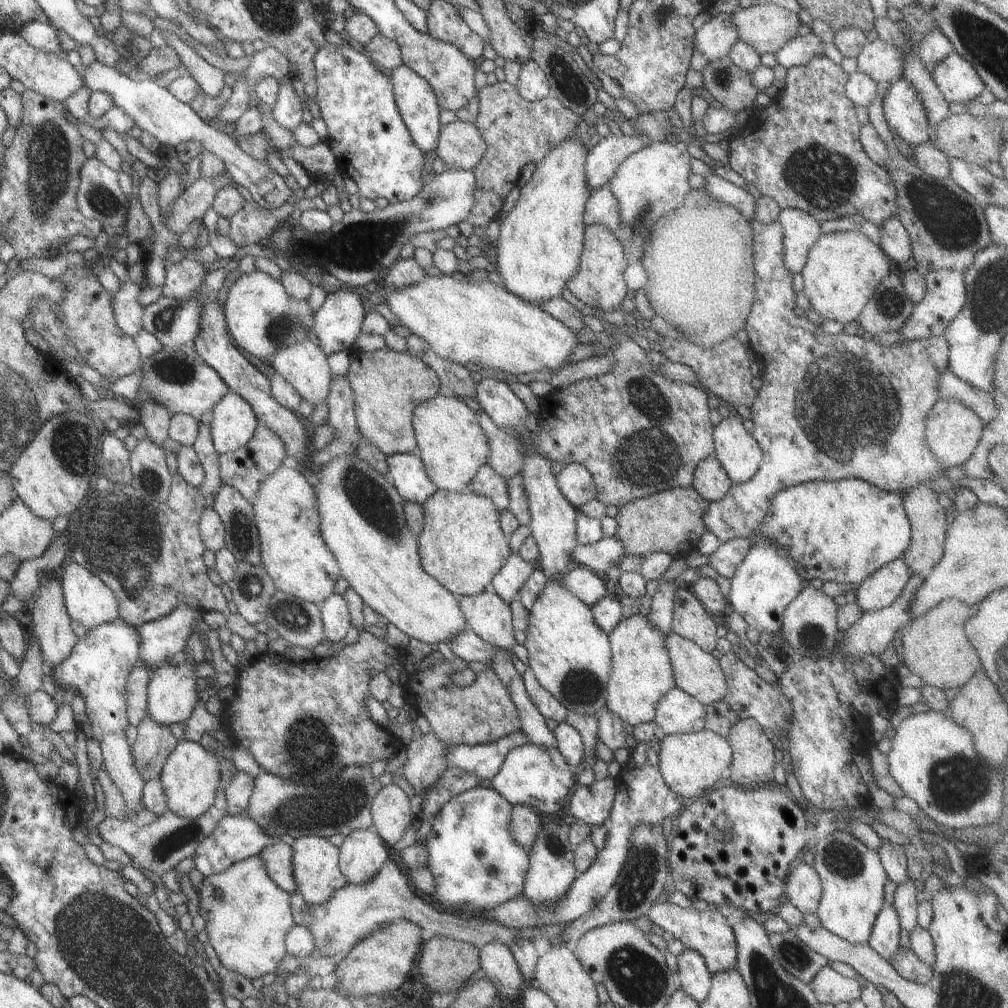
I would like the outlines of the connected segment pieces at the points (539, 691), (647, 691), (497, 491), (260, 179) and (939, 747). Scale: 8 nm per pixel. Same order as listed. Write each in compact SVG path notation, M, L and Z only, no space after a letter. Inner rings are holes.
M527 670L522 674L522 683L524 684L527 696L534 702L535 708L539 714L549 720L561 723L566 715L566 708L555 700L537 681L533 673Z
M645 614L631 615L619 621L608 634L612 661L603 694L605 711L616 714L631 726L652 720L656 704L671 689L675 689L669 655L666 651L666 634L654 629Z
M483 465L468 482L466 490L489 497L493 506L501 512L508 505L507 483L508 480L489 465Z
M97 61L83 65L77 72L83 85L90 91L103 91L109 94L112 104L123 110L137 128L157 139L164 149L170 151L182 141L197 141L203 150L219 157L230 176L231 183L247 188L251 198L261 208L277 208L293 194L287 187L288 182L265 162L246 155L229 135L204 123L188 104L175 99L167 89L157 86L153 80L135 82L126 74L116 71L114 66L105 66Z
M925 711L907 716L894 728L891 748L886 754L890 777L899 785L904 796L913 800L921 814L945 829L983 826L997 823L1002 813L1002 794L1005 768L992 769L979 755L976 756L971 733L956 725L945 711Z

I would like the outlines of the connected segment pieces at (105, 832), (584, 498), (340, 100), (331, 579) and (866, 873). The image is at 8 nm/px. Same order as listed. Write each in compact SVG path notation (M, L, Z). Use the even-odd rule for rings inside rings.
M211 805L195 818L182 817L163 811L154 822L136 826L134 822L105 817L97 826L103 842L121 848L131 859L131 866L138 868L147 878L158 878L161 872L173 869L184 858L192 856L197 845L216 827L221 812Z
M569 463L556 475L556 485L561 496L573 508L581 506L595 496L594 482L589 471L580 464Z
M323 43L313 57L314 101L326 126L324 142L333 153L336 166L357 185L358 194L374 201L385 198L389 203L411 198L422 187L419 147L411 140L394 101L387 73L380 71L365 52L347 46Z
M281 464L263 479L250 503L258 534L260 563L276 590L319 604L332 594L339 573L335 559L319 532L315 499L312 486L300 470Z
M833 831L823 839L816 840L811 849L813 870L821 881L820 899L815 909L819 922L826 931L851 944L867 942L871 927L883 901L883 884L887 875L881 866L877 852L869 850L847 831Z

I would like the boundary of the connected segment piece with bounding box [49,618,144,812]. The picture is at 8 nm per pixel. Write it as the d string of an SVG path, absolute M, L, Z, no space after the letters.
M119 618L90 628L85 635L76 639L71 652L59 664L49 669L49 676L59 695L65 690L81 694L89 721L88 734L99 743L102 766L109 778L122 794L124 808L137 812L142 778L134 767L130 746L125 741L126 682L128 674L138 662L140 638L134 626Z

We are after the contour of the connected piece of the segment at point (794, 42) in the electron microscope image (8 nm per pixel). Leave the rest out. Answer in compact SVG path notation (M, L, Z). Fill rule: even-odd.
M804 31L774 52L775 62L783 66L783 68L789 68L802 65L813 56L823 57L825 55L822 41L813 31Z

